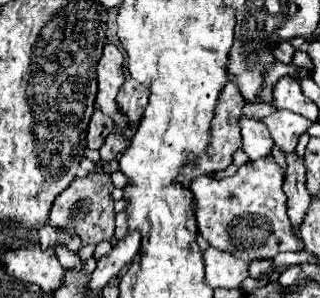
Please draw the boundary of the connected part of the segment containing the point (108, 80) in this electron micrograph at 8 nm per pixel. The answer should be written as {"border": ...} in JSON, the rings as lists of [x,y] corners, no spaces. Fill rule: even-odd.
{"border":[[[108,43],[104,47],[102,59],[98,61],[98,95],[96,95],[96,107],[112,117],[118,131],[128,129],[128,121],[124,113],[120,111],[116,103],[116,93],[124,83],[124,57],[118,51],[116,45]]]}

